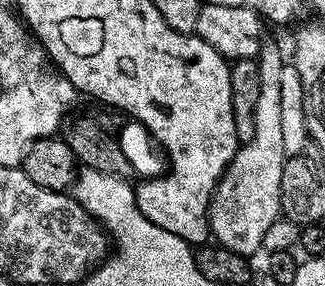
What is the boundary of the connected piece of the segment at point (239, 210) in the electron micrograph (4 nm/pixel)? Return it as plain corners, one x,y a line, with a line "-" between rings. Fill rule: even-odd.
268,43
261,44
258,64
262,79
262,91
258,95
254,135
248,142
237,148
234,159
226,167
219,183
216,184
216,189
212,193
212,202
208,205
208,228
215,244
219,245
221,249
234,251
245,259
251,258
251,253
261,252
263,243
267,239
267,232
277,224
278,218
281,216
282,167
286,158
282,147
282,110
278,96
278,78
282,76
282,67
285,63
286,57
280,54
278,46
268,45

